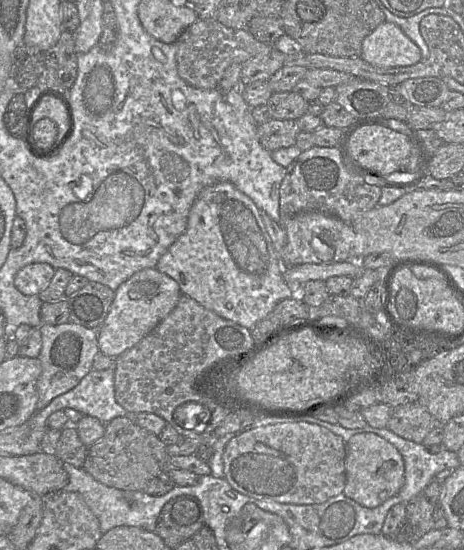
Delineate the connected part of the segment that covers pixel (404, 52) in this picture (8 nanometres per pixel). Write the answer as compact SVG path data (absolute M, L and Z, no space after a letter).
M384 21L363 40L360 57L378 67L403 67L421 61L421 51L399 26Z

